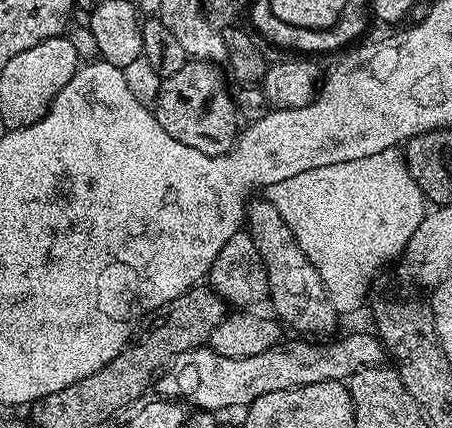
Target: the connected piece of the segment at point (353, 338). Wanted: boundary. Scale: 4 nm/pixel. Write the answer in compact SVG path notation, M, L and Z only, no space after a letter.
M377 333L350 334L339 342L326 342L321 346L318 340L283 341L268 348L258 356L244 359L229 359L211 350L209 345L176 356L170 365L158 375L156 390L163 399L185 404L190 408L219 412L229 406L245 408L251 406L260 396L268 392L284 392L288 388L300 388L304 384L321 382L346 382L356 372L369 366L380 366L387 361L386 347Z

